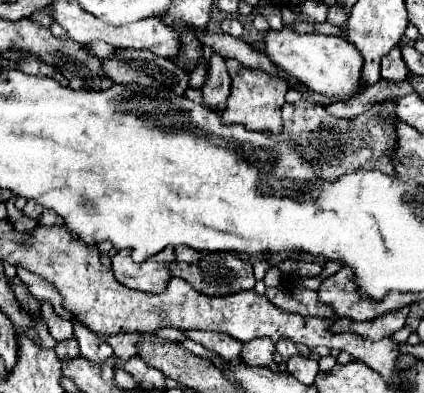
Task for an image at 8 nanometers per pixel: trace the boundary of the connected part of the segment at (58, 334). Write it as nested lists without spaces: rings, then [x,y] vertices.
[[[42,300],[40,304],[42,304],[40,316],[42,316],[44,324],[48,326],[48,332],[54,336],[54,340],[70,340],[70,338],[74,336],[74,332],[72,332],[72,322],[60,318],[60,316],[54,312],[54,308],[52,308],[52,304],[50,304],[48,300]]]

